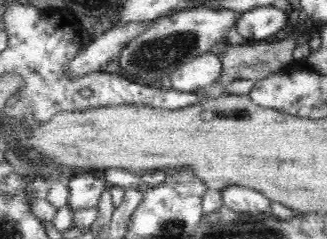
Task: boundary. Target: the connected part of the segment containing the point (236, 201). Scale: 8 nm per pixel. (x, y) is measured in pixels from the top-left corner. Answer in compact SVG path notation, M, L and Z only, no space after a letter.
M227 185L221 189L222 203L225 207L243 213L271 212L269 200L257 190L242 185Z

